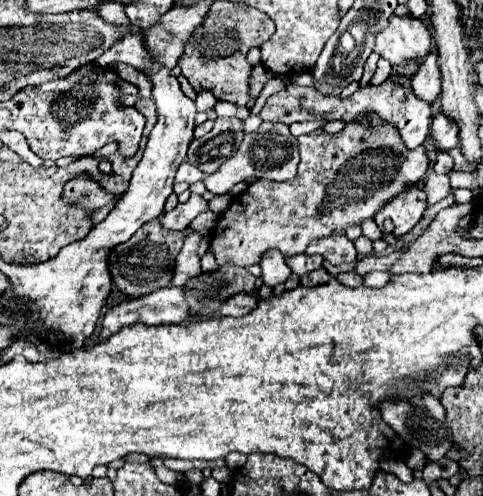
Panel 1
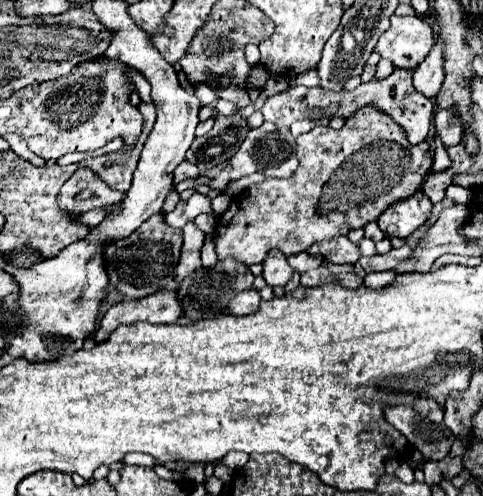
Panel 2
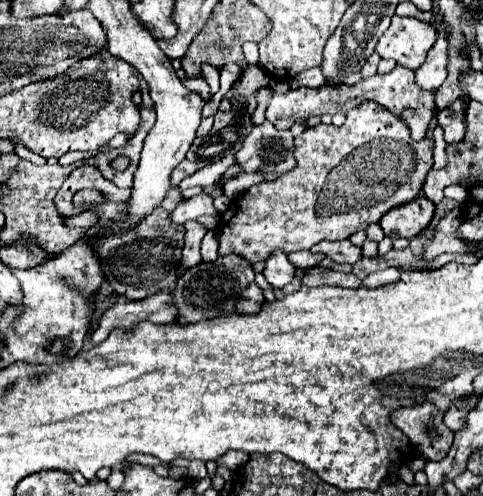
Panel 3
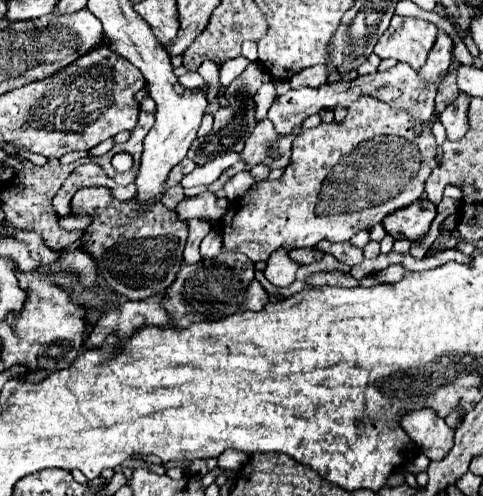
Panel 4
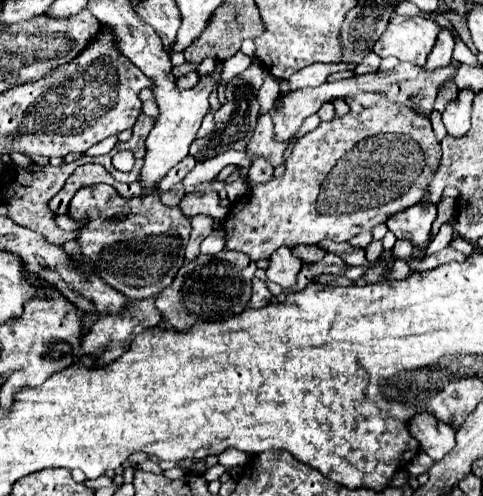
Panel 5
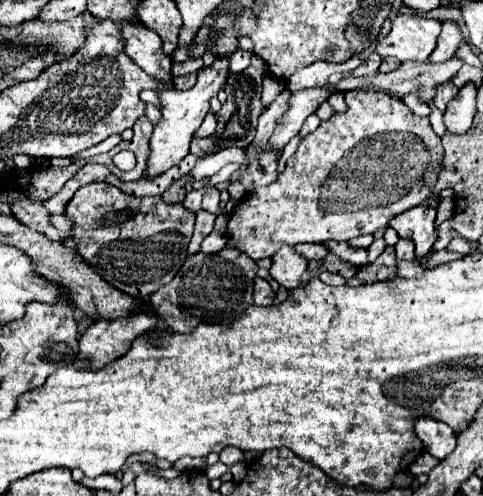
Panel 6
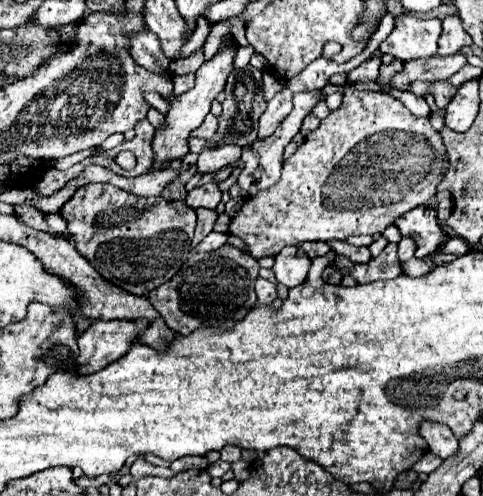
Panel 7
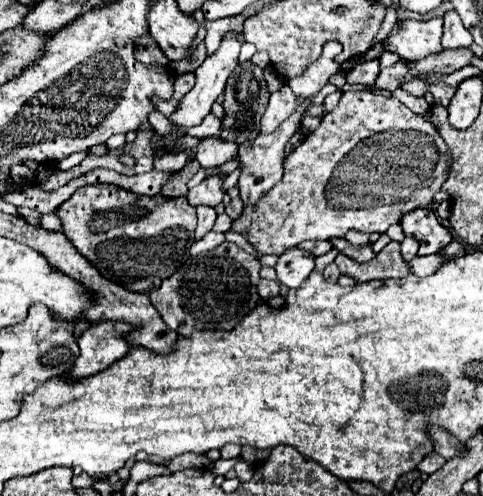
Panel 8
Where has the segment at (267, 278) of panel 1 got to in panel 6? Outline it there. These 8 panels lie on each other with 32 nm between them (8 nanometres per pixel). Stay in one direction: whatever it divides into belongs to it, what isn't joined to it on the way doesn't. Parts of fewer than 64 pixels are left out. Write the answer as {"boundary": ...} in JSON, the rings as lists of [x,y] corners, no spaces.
{"boundary":[[[282,246],[280,252],[276,252],[276,256],[272,256],[272,268],[270,268],[270,274],[272,278],[292,290],[300,284],[300,278],[302,274],[308,270],[308,260],[298,254],[292,246]]]}

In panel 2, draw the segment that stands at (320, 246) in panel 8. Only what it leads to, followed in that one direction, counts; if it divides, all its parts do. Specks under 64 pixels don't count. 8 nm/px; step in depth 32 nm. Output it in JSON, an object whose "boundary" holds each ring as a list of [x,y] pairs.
{"boundary":[[[298,252],[298,254],[292,254],[288,256],[288,264],[292,264],[292,268],[296,272],[306,272],[310,268],[318,268],[322,264],[322,256],[312,256],[308,252]]]}

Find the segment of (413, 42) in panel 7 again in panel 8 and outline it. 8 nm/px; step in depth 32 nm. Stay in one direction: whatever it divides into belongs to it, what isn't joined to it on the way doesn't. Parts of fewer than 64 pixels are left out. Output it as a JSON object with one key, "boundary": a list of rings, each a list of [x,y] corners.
{"boundary":[[[442,18],[404,20],[402,32],[386,42],[386,50],[396,52],[402,60],[420,60],[442,50]]]}

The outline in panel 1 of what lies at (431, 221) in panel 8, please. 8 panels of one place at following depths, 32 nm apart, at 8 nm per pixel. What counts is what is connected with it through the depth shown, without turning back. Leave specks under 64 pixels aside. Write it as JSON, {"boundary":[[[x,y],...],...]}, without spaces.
{"boundary":[[[412,188],[408,196],[400,196],[400,200],[392,200],[388,208],[382,208],[376,214],[376,224],[384,234],[402,238],[424,218],[426,208],[428,208],[428,202],[426,202],[424,190]]]}

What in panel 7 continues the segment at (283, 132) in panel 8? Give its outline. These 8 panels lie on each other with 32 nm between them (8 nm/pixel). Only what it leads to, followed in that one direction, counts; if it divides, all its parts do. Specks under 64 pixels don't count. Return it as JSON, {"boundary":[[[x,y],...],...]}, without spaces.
{"boundary":[[[306,92],[306,94],[296,94],[294,96],[294,110],[288,114],[288,118],[276,128],[276,132],[272,136],[265,139],[256,139],[250,146],[242,148],[242,172],[238,176],[238,186],[242,190],[242,200],[250,200],[254,198],[260,190],[268,190],[270,186],[274,186],[280,180],[282,174],[282,154],[284,154],[284,146],[298,134],[302,120],[310,114],[310,110],[314,108],[316,100],[318,100],[320,92]]]}

